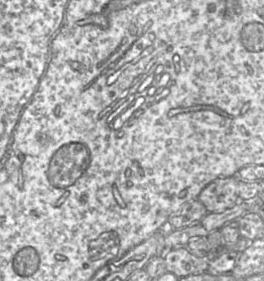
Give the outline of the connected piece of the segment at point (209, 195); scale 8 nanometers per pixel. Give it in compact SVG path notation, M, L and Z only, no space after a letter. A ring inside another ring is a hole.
M238 177L217 178L203 188L198 195L208 213L221 213L240 200L238 195Z

